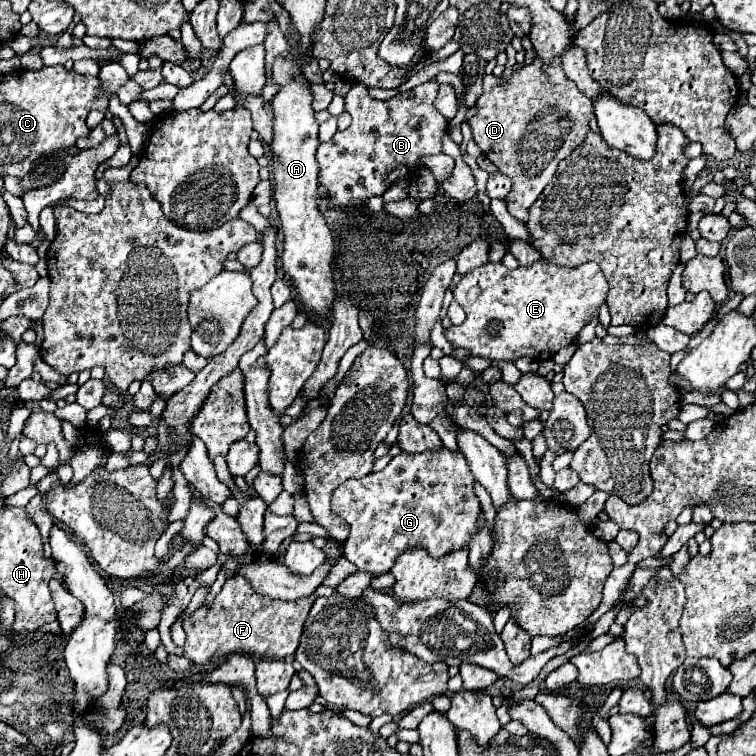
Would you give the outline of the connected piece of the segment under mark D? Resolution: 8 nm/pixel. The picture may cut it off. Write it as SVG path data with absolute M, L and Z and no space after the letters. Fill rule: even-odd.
M535 58L533 64L513 72L505 82L493 74L483 78L483 96L477 100L475 116L467 122L483 156L513 182L513 190L505 198L509 214L527 224L529 206L553 178L559 160L585 140L591 118L593 102L577 90L573 80L565 78L561 58L547 72L543 72L543 62ZM561 104L563 114L559 114Z

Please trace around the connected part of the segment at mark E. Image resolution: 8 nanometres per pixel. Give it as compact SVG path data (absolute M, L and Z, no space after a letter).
M539 258L531 266L519 266L515 270L487 262L477 270L469 270L459 280L455 300L467 318L461 326L445 330L445 336L453 346L469 350L471 356L507 362L523 356L547 360L575 342L581 328L597 316L607 290L609 284L595 262L579 268L563 268Z

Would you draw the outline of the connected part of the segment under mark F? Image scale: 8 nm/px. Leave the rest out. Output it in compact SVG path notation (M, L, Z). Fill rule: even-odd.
M239 574L229 576L221 592L213 598L211 606L203 602L201 608L191 614L191 618L183 620L183 630L187 634L183 646L185 656L199 666L205 666L215 658L225 658L233 652L249 654L255 660L291 656L299 646L303 624L309 616L313 602L313 594L293 602L265 598L263 594L257 594Z

